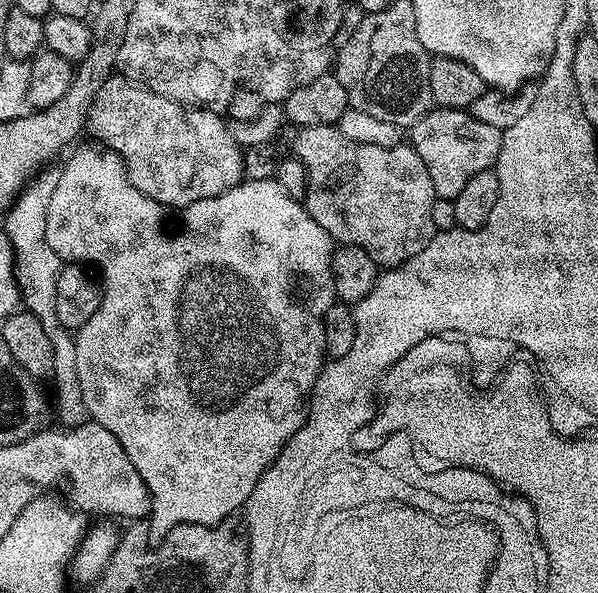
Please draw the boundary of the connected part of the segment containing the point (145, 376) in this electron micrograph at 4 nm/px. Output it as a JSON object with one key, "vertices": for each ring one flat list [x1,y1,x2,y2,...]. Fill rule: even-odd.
{"vertices":[[88,144,82,149,74,148,64,158,65,166,57,173,55,191,51,191,51,203,47,203,47,243,51,243,51,251,55,251,62,262,84,263,94,270,101,269,99,311,95,311,95,315,91,315,91,319,87,319,87,323,83,323,83,327,75,333,77,370,85,412,92,424,107,427,107,431,119,439,123,451,127,451,127,459,131,459,135,471,139,471,139,479,147,485,151,495,149,517,154,538,166,537,169,530,177,525,219,525,228,522,228,517,256,494,257,486,264,478,261,476,270,472,287,442,296,437,307,420,306,410,300,407,304,397,310,396,323,371,323,362,327,357,325,316,337,296,333,282,333,236,323,231,323,227,311,219,304,204,283,191,276,179,245,179,241,184,223,191,223,195,199,199,199,203,191,203,178,211,168,205,160,205,136,189,120,155,100,144]]}

